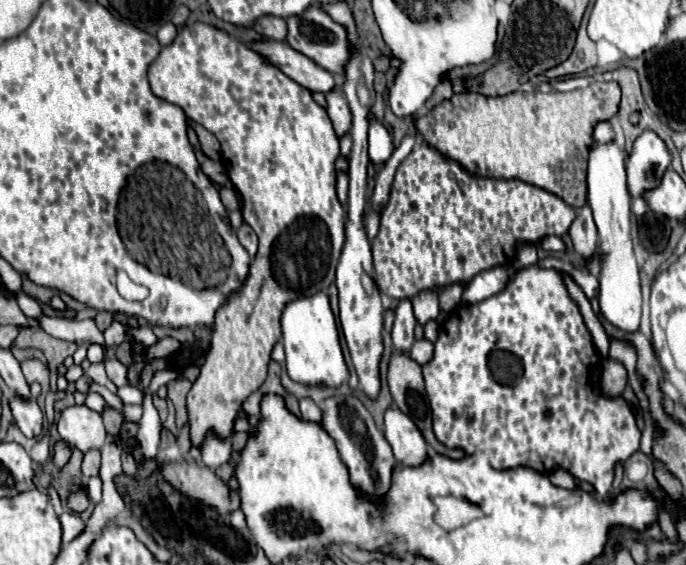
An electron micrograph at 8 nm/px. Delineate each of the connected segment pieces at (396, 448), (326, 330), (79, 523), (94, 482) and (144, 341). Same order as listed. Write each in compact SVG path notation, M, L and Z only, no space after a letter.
M390 407L384 413L384 437L402 467L416 467L428 457L422 433L416 429L414 421L396 407Z
M314 293L290 301L282 313L282 344L285 351L285 367L288 375L304 385L324 383L326 387L338 387L348 381L348 367L342 357L336 321L326 293Z
M62 513L60 515L60 523L62 523L62 543L68 545L72 539L76 539L78 535L84 533L84 519L72 513Z
M98 476L90 478L87 482L89 496L94 504L101 501L102 496L102 481Z
M139 326L128 330L126 340L131 343L141 343L145 347L149 347L156 343L157 337L149 326Z

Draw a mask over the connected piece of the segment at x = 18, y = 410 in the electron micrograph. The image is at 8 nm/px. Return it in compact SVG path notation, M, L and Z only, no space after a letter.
M14 395L10 399L10 409L12 409L16 425L26 437L36 437L42 431L44 415L32 397L28 397L28 401L20 401L20 397Z

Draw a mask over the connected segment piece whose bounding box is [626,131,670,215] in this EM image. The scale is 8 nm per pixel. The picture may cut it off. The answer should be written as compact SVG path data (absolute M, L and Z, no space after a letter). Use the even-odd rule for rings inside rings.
M652 131L642 133L636 139L632 155L626 161L628 191L634 197L632 209L636 215L644 215L644 211L646 211L642 193L646 189L660 185L662 173L668 165L670 165L670 153L668 153L664 141Z

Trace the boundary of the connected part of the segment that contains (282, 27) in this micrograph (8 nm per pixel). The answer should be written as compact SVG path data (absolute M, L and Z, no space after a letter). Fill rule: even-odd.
M260 17L256 21L254 31L262 35L264 39L274 39L274 41L284 41L286 39L286 21L282 17Z

